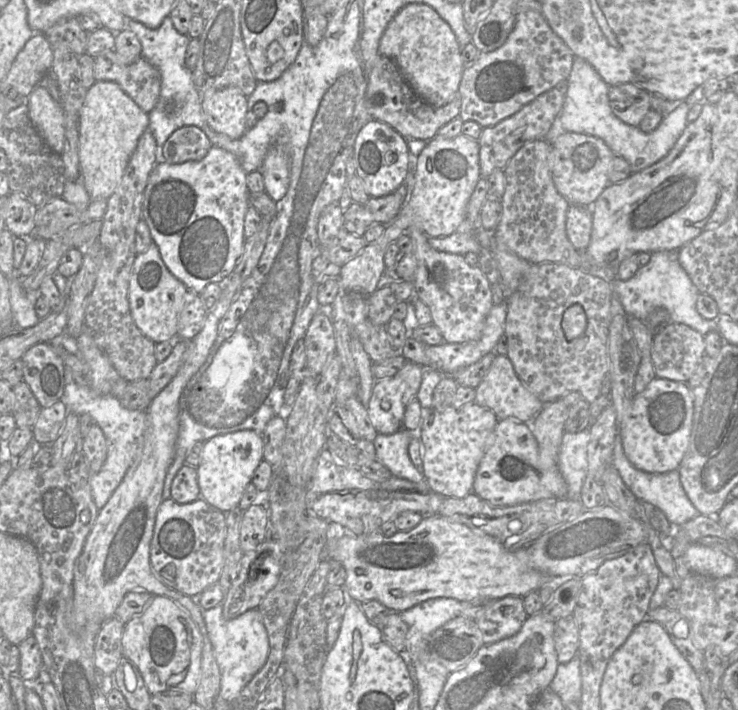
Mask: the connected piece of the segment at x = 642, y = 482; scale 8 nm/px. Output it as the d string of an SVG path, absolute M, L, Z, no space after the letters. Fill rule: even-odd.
M617 434L613 450L613 466L617 469L623 482L640 501L647 501L659 508L673 526L679 526L696 517L699 512L689 500L680 481L678 470L665 473L649 473L637 469L626 457L622 441Z

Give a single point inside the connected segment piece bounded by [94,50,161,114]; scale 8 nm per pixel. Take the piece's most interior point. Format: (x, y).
(141, 81)

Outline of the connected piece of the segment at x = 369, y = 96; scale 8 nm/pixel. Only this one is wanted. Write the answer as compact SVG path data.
M378 54L369 75L365 105L373 119L387 123L405 139L429 141L442 126L459 117L461 100L457 95L444 106L430 105L413 91L392 59Z

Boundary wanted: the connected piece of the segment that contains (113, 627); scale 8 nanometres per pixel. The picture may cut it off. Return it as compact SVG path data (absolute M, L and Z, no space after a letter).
M112 617L101 626L95 641L94 662L97 670L112 675L122 654L122 637L125 624Z

